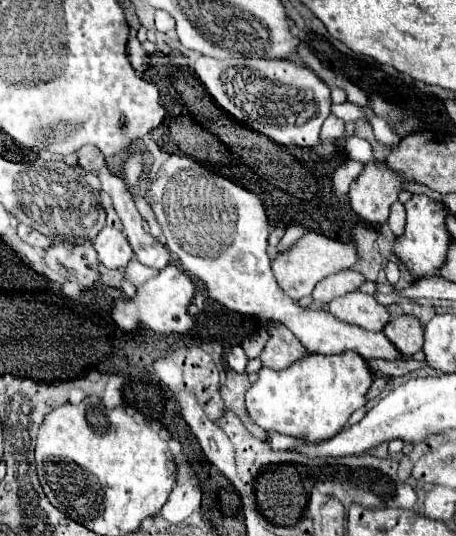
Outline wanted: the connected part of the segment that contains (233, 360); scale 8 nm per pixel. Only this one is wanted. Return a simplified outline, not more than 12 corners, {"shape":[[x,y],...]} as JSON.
{"shape":[[241,346],[227,354],[227,366],[235,372],[245,372],[247,356]]}

